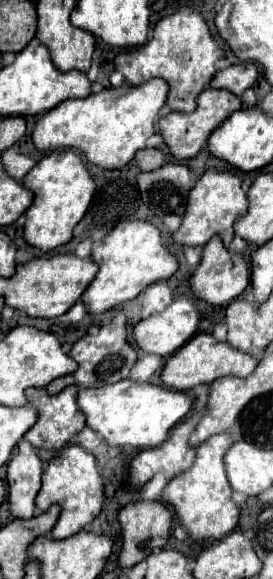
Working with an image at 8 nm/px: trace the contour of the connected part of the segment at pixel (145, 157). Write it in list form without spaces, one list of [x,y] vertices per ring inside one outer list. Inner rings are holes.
[[[142,149],[136,155],[140,171],[156,171],[166,163],[166,155],[160,149]]]

